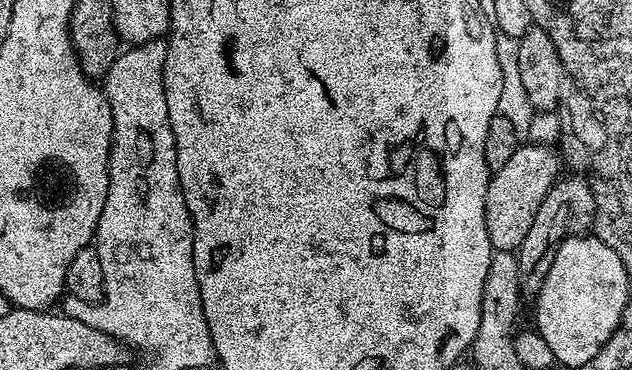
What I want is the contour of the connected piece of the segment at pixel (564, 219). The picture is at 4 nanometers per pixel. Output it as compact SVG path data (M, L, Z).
M568 174L565 178L557 179L556 183L546 194L545 200L538 209L538 214L527 231L520 248L517 248L516 261L520 275L518 287L524 292L535 294L542 290L542 282L546 274L550 274L550 265L554 263L554 254L558 246L567 236L585 235L593 227L596 219L596 199L592 193L591 183L583 175Z

